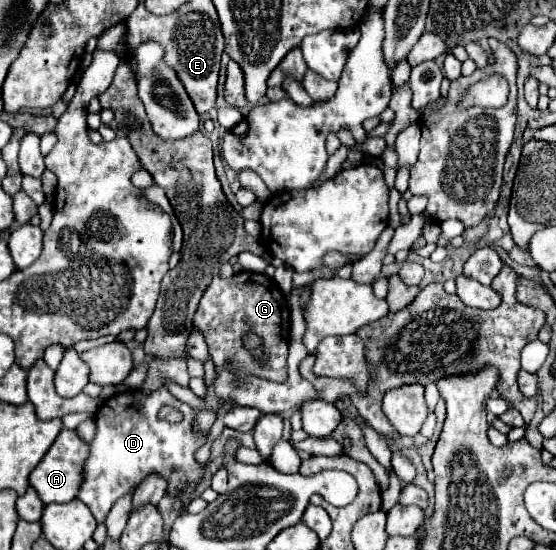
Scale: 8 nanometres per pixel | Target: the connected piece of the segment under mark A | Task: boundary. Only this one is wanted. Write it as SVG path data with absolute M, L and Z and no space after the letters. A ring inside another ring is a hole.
M63 429L51 449L45 453L41 463L33 469L29 475L29 485L37 491L39 499L43 503L67 503L77 495L77 487L81 483L81 471L83 471L83 461L89 455L89 447L81 443L75 431Z

